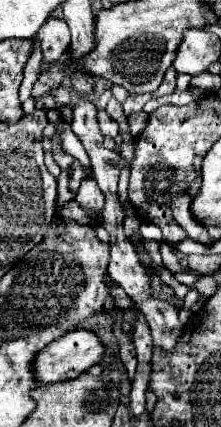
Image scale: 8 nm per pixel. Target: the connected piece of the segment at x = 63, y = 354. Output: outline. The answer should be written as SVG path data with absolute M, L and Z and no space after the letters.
M75 330L51 342L35 358L35 374L39 382L59 382L77 378L81 372L99 364L105 344L93 330Z

